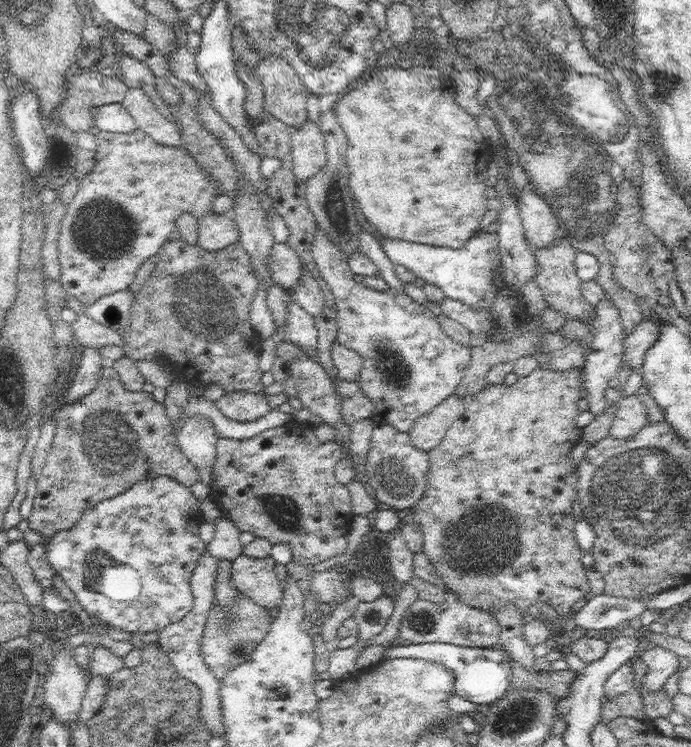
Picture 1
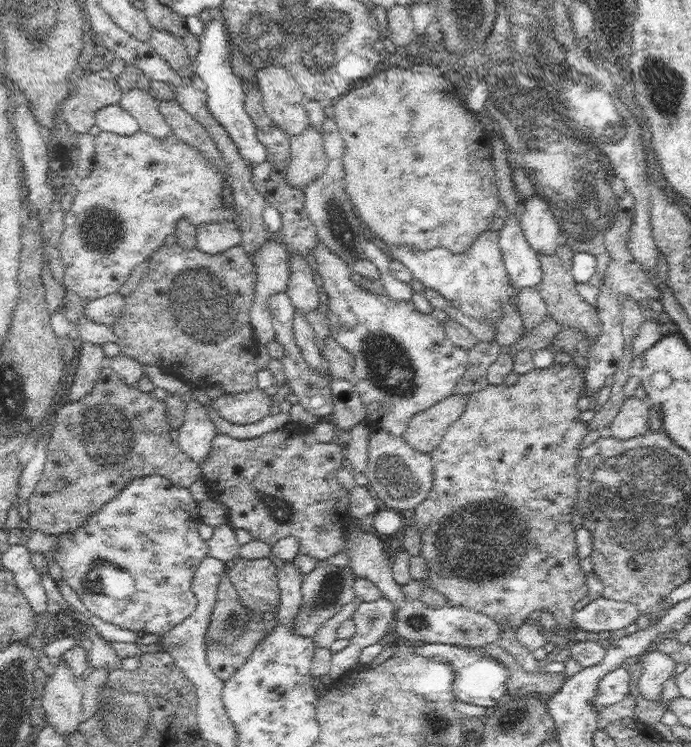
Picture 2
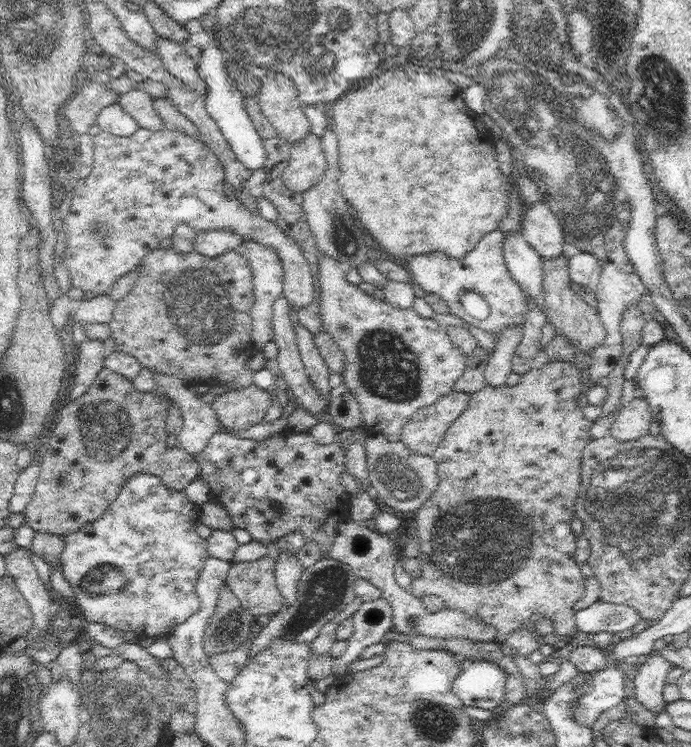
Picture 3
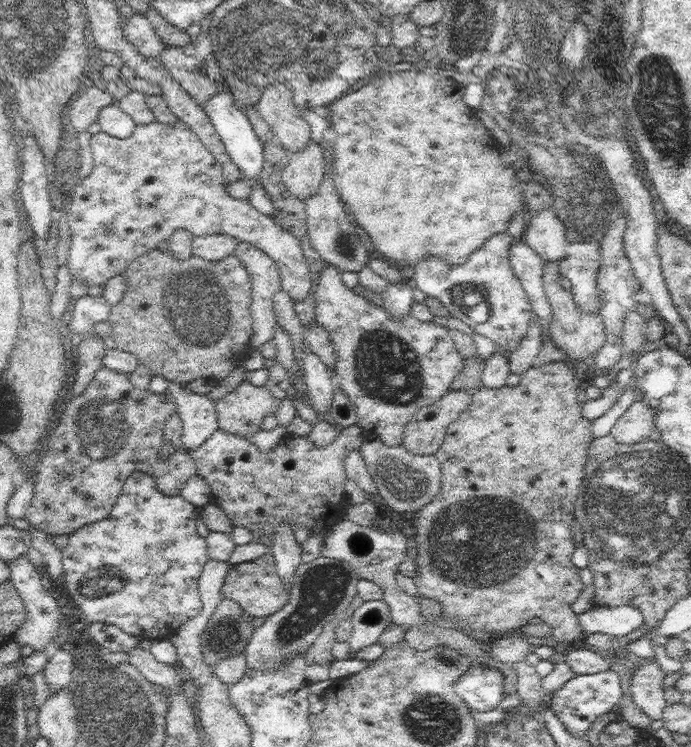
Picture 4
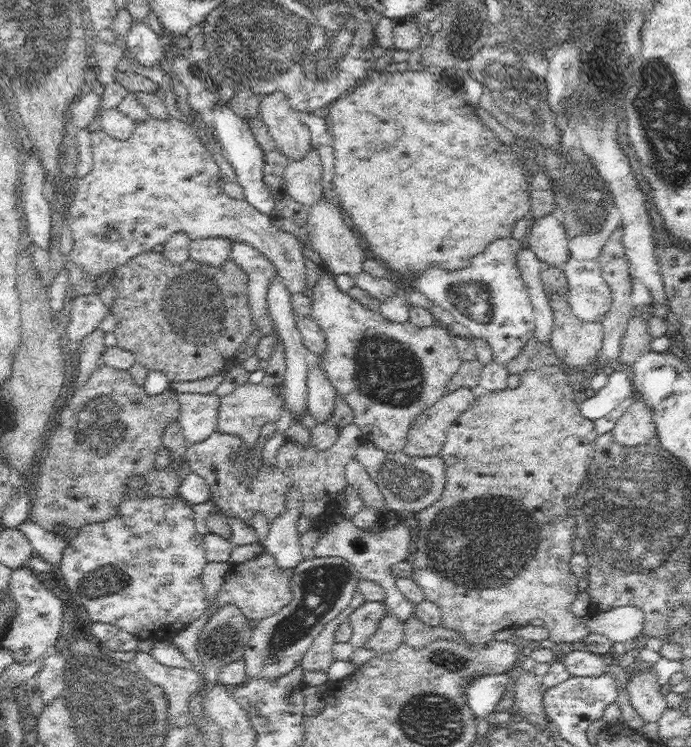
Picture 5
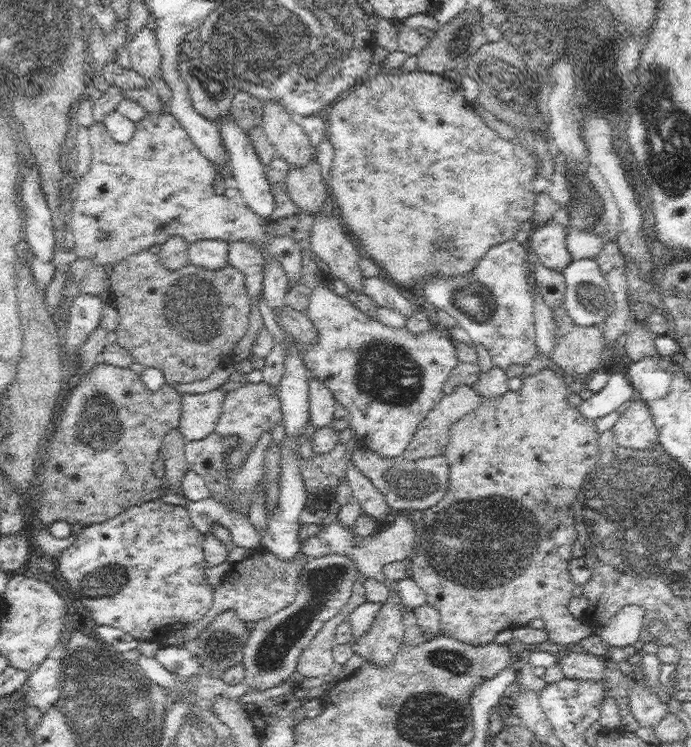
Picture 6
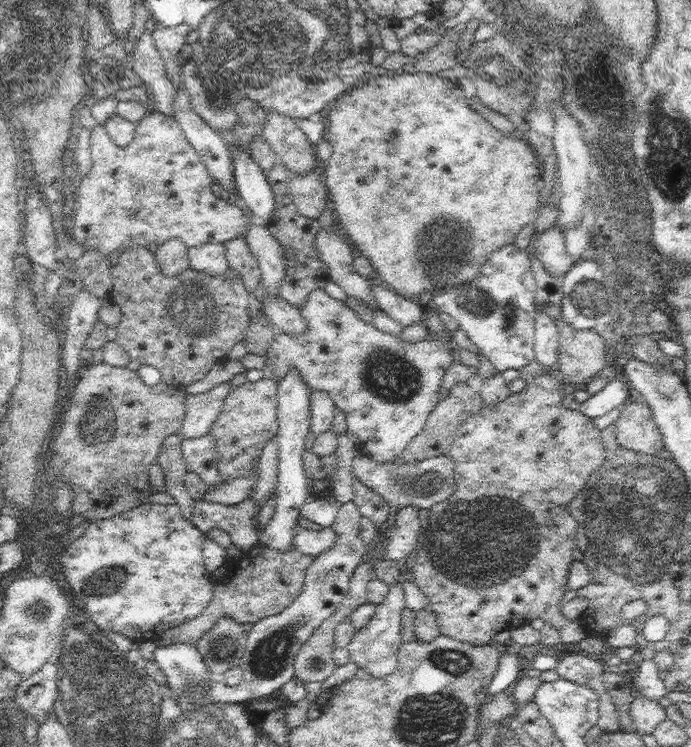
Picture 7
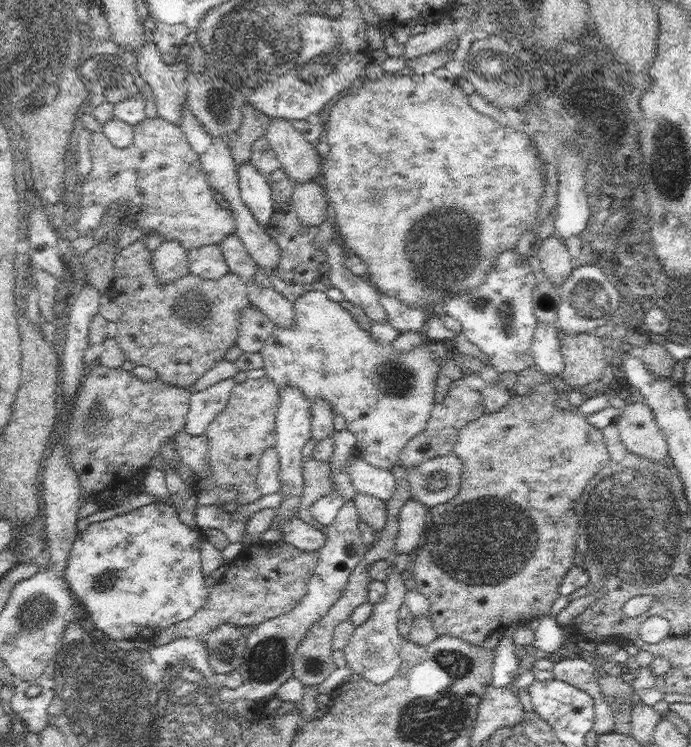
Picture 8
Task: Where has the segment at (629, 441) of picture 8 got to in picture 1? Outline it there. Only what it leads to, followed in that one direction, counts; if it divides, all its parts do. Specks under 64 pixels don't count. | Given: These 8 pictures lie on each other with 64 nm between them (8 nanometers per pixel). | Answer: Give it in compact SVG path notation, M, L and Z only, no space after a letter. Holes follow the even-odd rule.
M628 395L618 402L618 411L614 415L609 434L614 439L634 437L648 423L647 408L641 395Z

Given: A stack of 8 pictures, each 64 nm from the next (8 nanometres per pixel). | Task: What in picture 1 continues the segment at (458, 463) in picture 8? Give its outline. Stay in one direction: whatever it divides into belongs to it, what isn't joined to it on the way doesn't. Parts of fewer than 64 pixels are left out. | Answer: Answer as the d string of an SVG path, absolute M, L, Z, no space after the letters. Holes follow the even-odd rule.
M376 423L366 461L368 487L375 501L382 501L401 512L404 508L411 508L421 501L426 491L429 456L427 451L420 450L412 444L408 432L398 432L388 423Z

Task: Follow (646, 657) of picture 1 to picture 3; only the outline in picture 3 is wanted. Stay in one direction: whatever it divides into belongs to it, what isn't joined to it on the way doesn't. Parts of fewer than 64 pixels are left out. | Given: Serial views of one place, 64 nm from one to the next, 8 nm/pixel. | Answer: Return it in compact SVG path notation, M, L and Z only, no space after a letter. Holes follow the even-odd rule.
M658 652L648 654L648 659L639 665L634 679L635 699L652 712L664 711L667 702L663 697L663 688L668 673L673 668L674 665L668 663Z

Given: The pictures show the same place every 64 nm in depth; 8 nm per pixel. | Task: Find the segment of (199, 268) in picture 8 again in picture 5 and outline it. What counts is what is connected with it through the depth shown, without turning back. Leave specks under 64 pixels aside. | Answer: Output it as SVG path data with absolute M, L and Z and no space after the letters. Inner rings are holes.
M220 236L194 239L189 246L189 258L196 262L221 267L231 258L232 245L229 238Z

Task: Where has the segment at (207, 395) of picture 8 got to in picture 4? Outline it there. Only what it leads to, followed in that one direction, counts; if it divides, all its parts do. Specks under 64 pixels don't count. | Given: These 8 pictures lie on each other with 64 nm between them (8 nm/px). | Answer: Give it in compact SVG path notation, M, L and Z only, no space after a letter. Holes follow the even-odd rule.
M166 380L166 393L176 404L178 415L182 420L182 442L185 449L199 447L219 428L215 402L208 396L192 393L180 383Z

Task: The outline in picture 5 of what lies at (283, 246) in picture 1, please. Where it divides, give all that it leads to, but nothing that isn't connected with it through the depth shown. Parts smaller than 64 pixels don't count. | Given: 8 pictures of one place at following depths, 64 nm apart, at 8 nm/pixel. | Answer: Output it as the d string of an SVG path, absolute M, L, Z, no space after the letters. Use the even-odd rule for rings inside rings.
M233 242L231 258L247 274L249 307L262 340L264 336L272 335L274 327L272 318L268 316L267 292L276 268L260 250L245 242Z

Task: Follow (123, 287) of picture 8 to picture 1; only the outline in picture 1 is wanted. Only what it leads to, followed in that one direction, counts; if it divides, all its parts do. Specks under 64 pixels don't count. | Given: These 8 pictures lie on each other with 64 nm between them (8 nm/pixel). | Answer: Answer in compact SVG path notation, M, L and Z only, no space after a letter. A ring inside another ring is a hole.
M183 238L177 240L167 240L161 247L157 254L158 262L154 265L154 270L146 278L140 291L134 294L132 306L129 310L130 324L122 327L119 334L124 339L124 355L127 358L136 361L144 360L160 360L162 353L166 354L168 360L166 361L172 369L180 373L182 376L191 376L196 380L200 380L202 384L215 383L220 385L228 392L245 391L248 393L258 394L263 392L265 387L262 385L261 378L264 373L260 369L259 353L262 348L262 338L255 332L254 328L249 322L249 310L251 302L254 300L255 292L259 287L259 280L256 278L255 270L252 268L248 253L243 249L239 241L234 244L221 248L220 250L204 250L199 244L188 244Z

